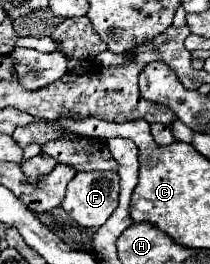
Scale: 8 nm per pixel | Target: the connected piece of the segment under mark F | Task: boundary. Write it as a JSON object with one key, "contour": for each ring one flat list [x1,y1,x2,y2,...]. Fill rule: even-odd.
{"contour":[[78,172,60,204,64,212,80,226,102,226,118,208,120,176,116,172]]}

